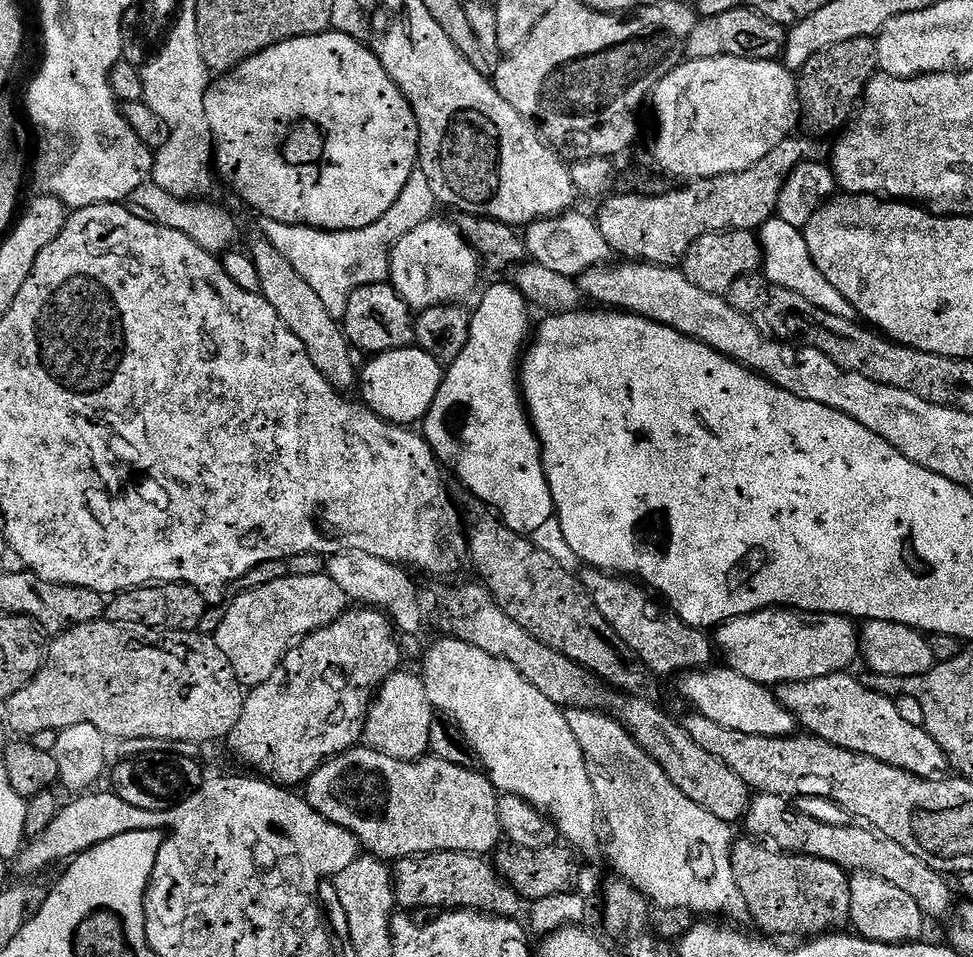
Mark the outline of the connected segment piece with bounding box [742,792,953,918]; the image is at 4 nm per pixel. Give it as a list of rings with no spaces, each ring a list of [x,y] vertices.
[[[765,792],[753,795],[748,806],[748,814],[742,821],[743,827],[748,827],[747,835],[752,838],[765,836],[766,839],[773,840],[774,843],[772,844],[783,853],[804,853],[806,856],[836,863],[849,874],[877,876],[886,882],[894,882],[894,886],[898,886],[898,890],[910,894],[910,898],[914,898],[914,902],[918,902],[918,906],[923,910],[925,917],[944,916],[948,912],[948,907],[950,907],[950,912],[953,907],[952,892],[948,889],[947,882],[944,881],[947,879],[930,866],[926,866],[926,862],[922,862],[922,858],[914,858],[914,854],[902,850],[902,846],[898,846],[898,842],[887,840],[885,836],[881,836],[879,832],[867,826],[851,828],[848,824],[827,824],[824,820],[815,820],[812,816],[803,816],[802,813],[795,812],[788,804],[791,803],[783,796],[775,796]]]

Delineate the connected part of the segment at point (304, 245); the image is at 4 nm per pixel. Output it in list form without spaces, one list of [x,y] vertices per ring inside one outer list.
[[[419,170],[410,174],[410,182],[402,186],[398,202],[370,226],[349,232],[323,232],[321,228],[303,228],[297,224],[283,224],[264,220],[263,239],[269,240],[274,248],[306,278],[306,283],[322,298],[326,310],[335,320],[343,321],[350,294],[367,284],[382,284],[389,279],[392,266],[392,248],[406,234],[418,230],[422,222],[437,215],[438,201],[430,186],[430,178]]]

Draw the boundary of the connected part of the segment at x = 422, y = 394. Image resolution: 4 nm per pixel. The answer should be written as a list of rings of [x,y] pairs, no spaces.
[[[413,346],[411,348],[399,348],[393,352],[381,352],[373,355],[368,365],[361,367],[358,372],[358,392],[361,392],[363,403],[368,405],[369,410],[375,416],[381,416],[391,424],[412,426],[415,422],[423,421],[430,406],[434,402],[434,394],[438,394],[440,384],[444,381],[445,369],[430,354],[426,354],[423,348]]]

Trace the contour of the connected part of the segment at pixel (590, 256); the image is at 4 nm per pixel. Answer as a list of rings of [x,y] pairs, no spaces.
[[[569,210],[558,216],[537,220],[535,224],[527,225],[523,233],[527,255],[559,276],[578,278],[586,270],[607,265],[614,256],[606,238],[602,238],[602,230],[595,219],[576,211]]]

